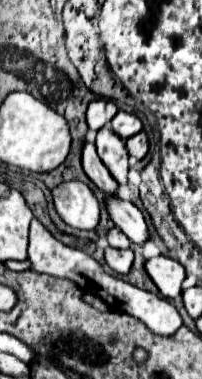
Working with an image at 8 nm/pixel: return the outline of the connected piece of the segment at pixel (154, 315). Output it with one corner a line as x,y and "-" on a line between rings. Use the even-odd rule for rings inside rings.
36,218
32,220
32,232
30,232
30,248
28,248
28,260
32,264
32,270
38,274
48,274
54,278
64,278
74,282
76,286
80,286
86,292
98,294
98,298
102,298
112,310
118,312
126,312
134,318
138,318
140,322
144,322
148,326
148,330
152,330
158,336
172,336
180,326
182,326
182,318
178,314
178,310
164,298
158,298
152,292
146,292
142,288
136,288
108,272
104,272
104,268
86,252
78,250
78,248
70,248
64,246
62,242
58,242

